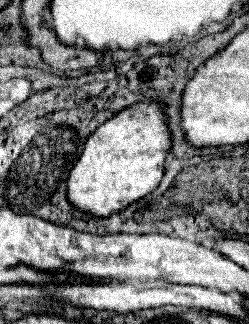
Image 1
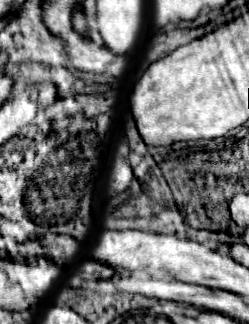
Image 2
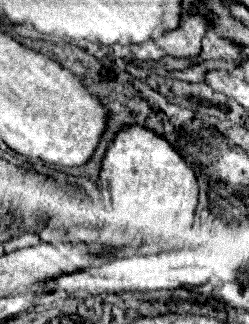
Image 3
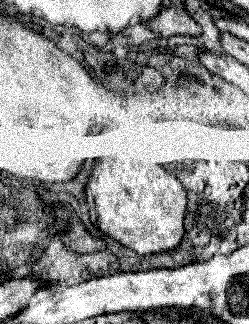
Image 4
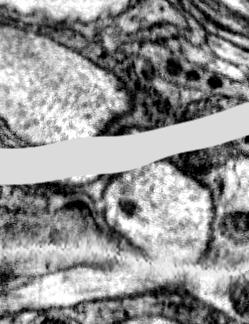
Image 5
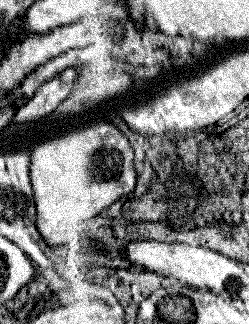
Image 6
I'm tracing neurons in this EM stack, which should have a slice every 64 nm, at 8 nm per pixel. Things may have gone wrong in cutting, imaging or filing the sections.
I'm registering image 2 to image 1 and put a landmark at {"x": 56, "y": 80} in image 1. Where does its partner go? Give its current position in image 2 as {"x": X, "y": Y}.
{"x": 76, "y": 90}

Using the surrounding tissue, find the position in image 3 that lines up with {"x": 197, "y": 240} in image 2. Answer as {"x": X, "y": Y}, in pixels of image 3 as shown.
{"x": 24, "y": 245}

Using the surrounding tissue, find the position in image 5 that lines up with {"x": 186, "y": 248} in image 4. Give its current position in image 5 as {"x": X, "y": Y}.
{"x": 206, "y": 251}

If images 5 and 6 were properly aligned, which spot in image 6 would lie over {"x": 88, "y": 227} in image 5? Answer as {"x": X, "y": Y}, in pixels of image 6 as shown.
{"x": 153, "y": 187}

